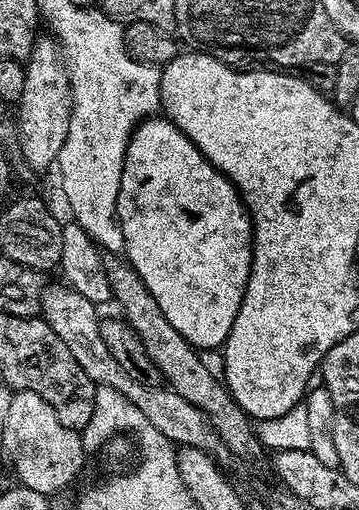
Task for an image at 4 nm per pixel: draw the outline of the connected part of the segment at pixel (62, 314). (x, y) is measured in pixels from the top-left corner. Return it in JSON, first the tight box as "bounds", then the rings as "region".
{"bounds":[41,285,227,457],"region":[[[50,285],[42,292],[41,318],[45,319],[52,333],[56,333],[56,337],[60,337],[64,345],[68,345],[80,369],[88,373],[88,377],[95,385],[111,387],[124,393],[124,397],[128,397],[128,401],[132,401],[132,405],[136,405],[136,409],[140,409],[140,413],[144,413],[144,417],[148,417],[150,424],[160,429],[160,433],[164,433],[164,437],[169,442],[182,447],[195,447],[215,457],[225,456],[227,454],[225,444],[222,443],[216,429],[208,421],[208,417],[200,413],[196,405],[184,401],[180,393],[169,390],[165,386],[140,385],[140,381],[136,381],[131,375],[124,373],[124,369],[120,369],[116,357],[112,357],[112,353],[108,353],[108,345],[104,345],[104,337],[100,337],[100,325],[98,324],[100,312],[98,311],[99,308],[92,301],[88,301],[88,297],[80,297],[80,293],[76,293],[68,286]]]}

